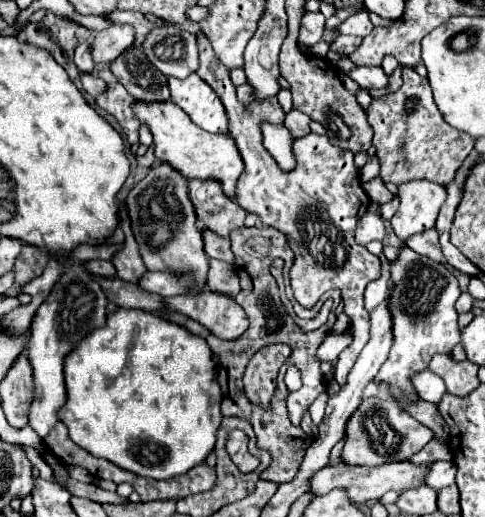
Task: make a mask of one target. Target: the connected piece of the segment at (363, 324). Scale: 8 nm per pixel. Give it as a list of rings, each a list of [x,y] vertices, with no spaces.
[[[205,35],[197,37],[197,47],[199,47],[199,69],[195,73],[219,95],[221,103],[225,105],[225,111],[227,111],[227,117],[229,117],[229,135],[235,139],[237,149],[241,153],[241,159],[245,163],[245,169],[243,169],[241,177],[237,179],[235,201],[245,211],[257,213],[265,225],[279,229],[287,237],[289,247],[295,253],[295,261],[293,261],[293,267],[289,271],[291,287],[293,287],[295,299],[303,307],[313,307],[317,303],[317,299],[329,289],[339,289],[343,293],[345,313],[351,317],[351,329],[353,329],[355,339],[347,349],[343,349],[339,353],[339,357],[335,361],[335,379],[341,385],[341,383],[345,383],[347,373],[355,365],[361,349],[369,341],[369,315],[367,315],[367,311],[363,307],[363,291],[365,291],[369,281],[379,279],[379,265],[381,265],[379,257],[371,255],[365,247],[355,243],[355,225],[361,219],[361,215],[365,215],[365,211],[369,207],[369,197],[361,189],[359,169],[353,163],[353,151],[331,145],[327,135],[309,133],[309,135],[305,135],[301,139],[293,139],[291,149],[293,149],[293,157],[295,157],[295,169],[293,171],[283,171],[277,165],[277,161],[273,159],[273,155],[269,155],[269,151],[263,147],[263,133],[261,133],[263,123],[273,123],[273,125],[283,123],[283,107],[279,105],[277,97],[253,101],[253,103],[247,103],[247,105],[237,101],[235,87],[231,85],[231,79],[229,79],[229,69],[225,69],[225,65],[215,57],[215,53],[211,49],[211,43],[209,43],[209,39]]]

